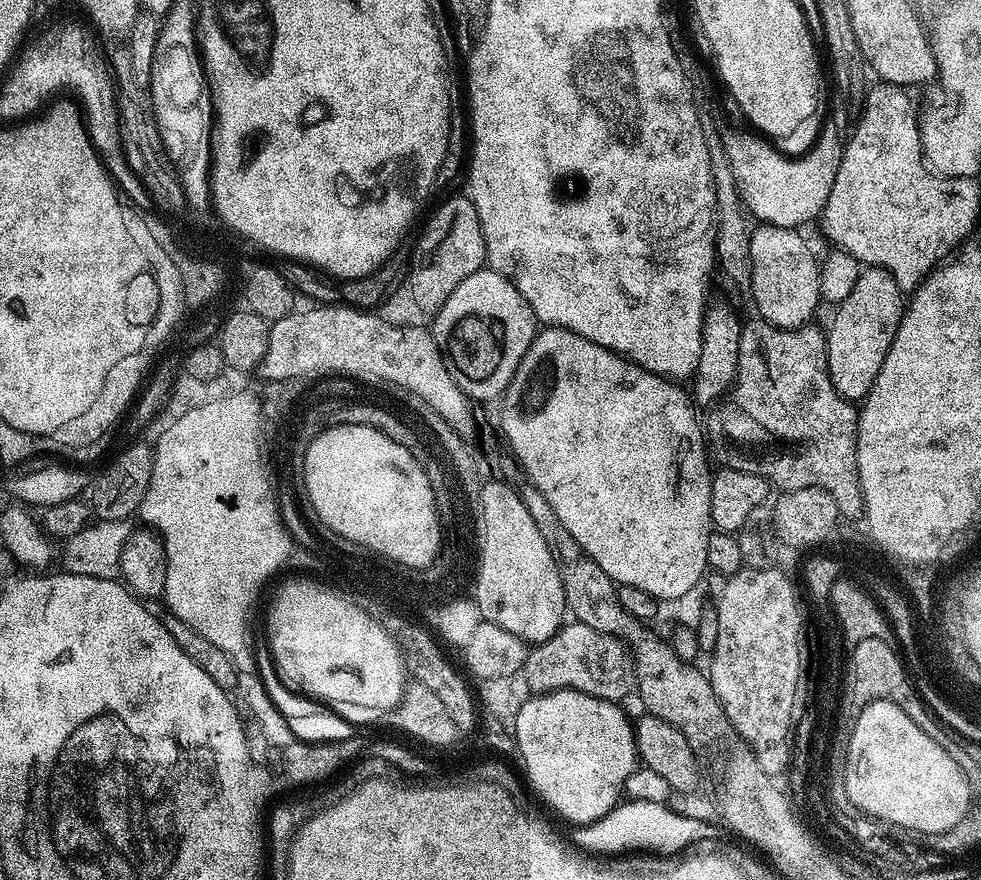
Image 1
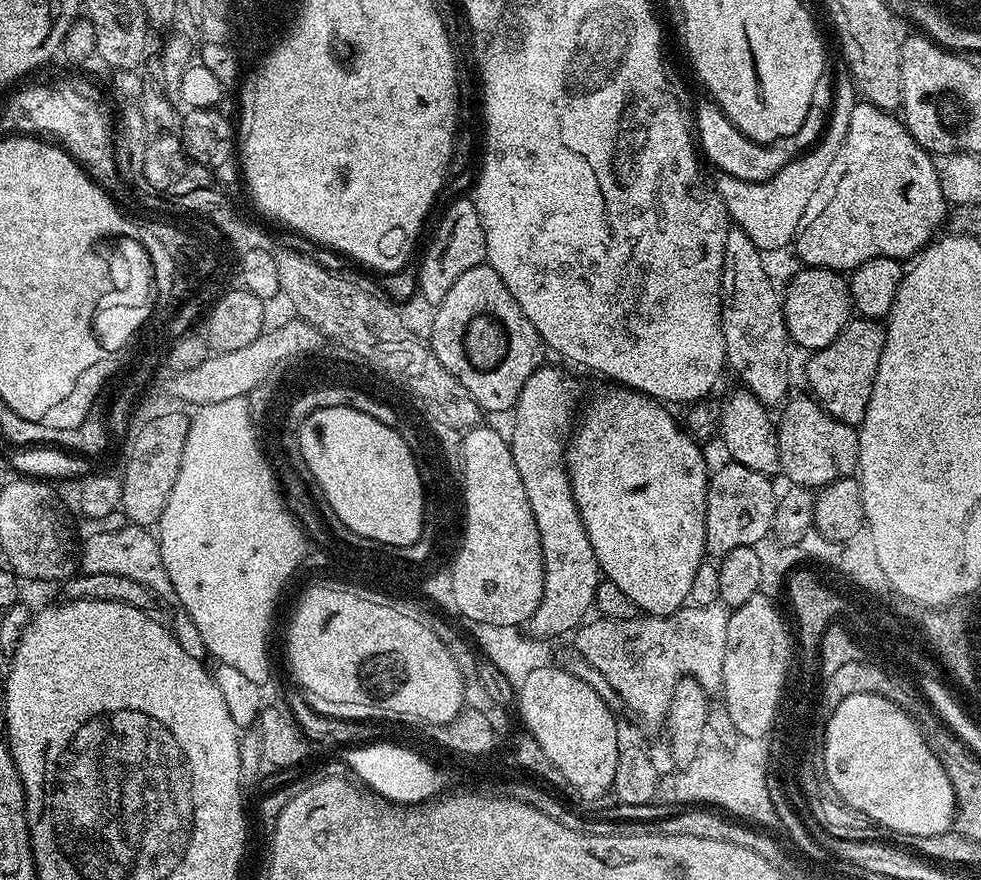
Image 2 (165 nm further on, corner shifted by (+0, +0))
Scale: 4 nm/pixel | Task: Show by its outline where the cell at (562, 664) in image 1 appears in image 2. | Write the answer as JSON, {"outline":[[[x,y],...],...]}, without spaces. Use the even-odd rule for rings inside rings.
{"outline":[[[716,603],[700,607],[685,606],[668,616],[638,614],[632,620],[589,619],[575,633],[575,651],[588,660],[594,670],[600,671],[606,677],[606,681],[620,695],[625,709],[628,707],[646,727],[659,729],[664,723],[666,710],[670,710],[670,697],[674,694],[674,686],[678,686],[683,676],[693,676],[709,694],[721,691],[724,683],[722,662],[726,662],[729,615],[729,609]]]}

